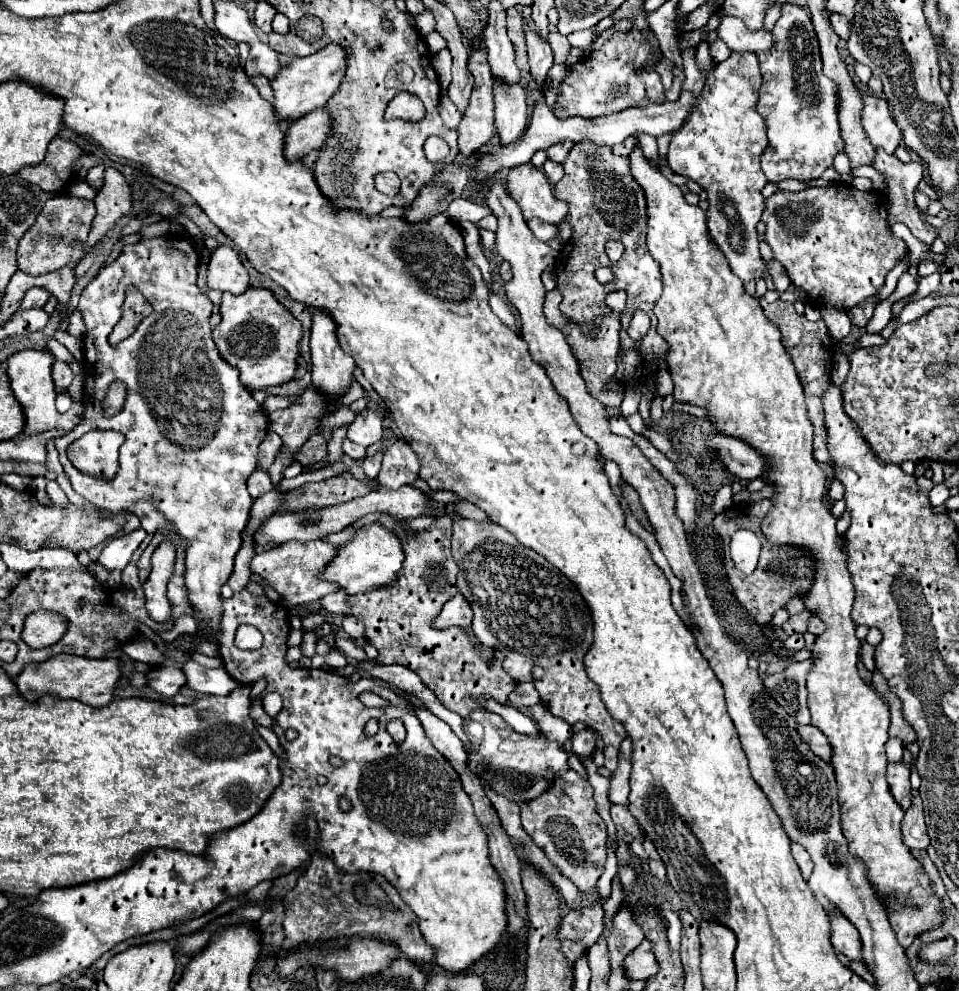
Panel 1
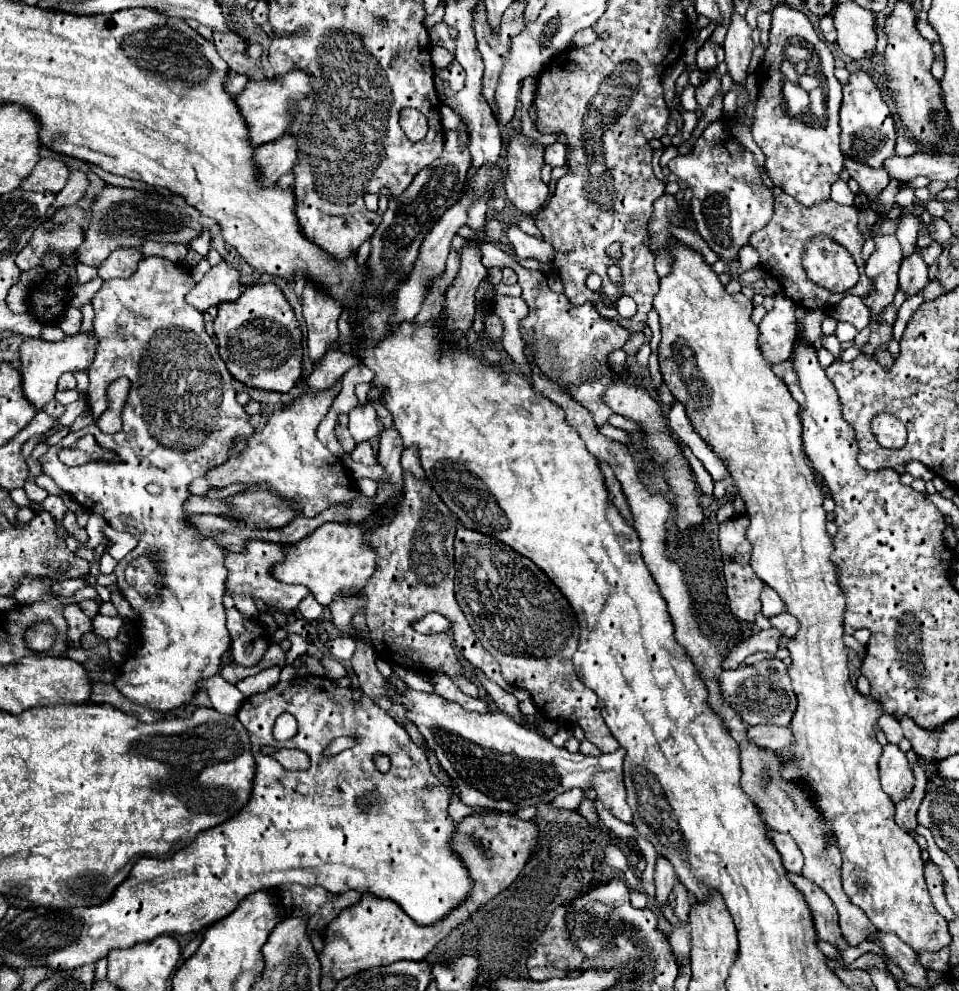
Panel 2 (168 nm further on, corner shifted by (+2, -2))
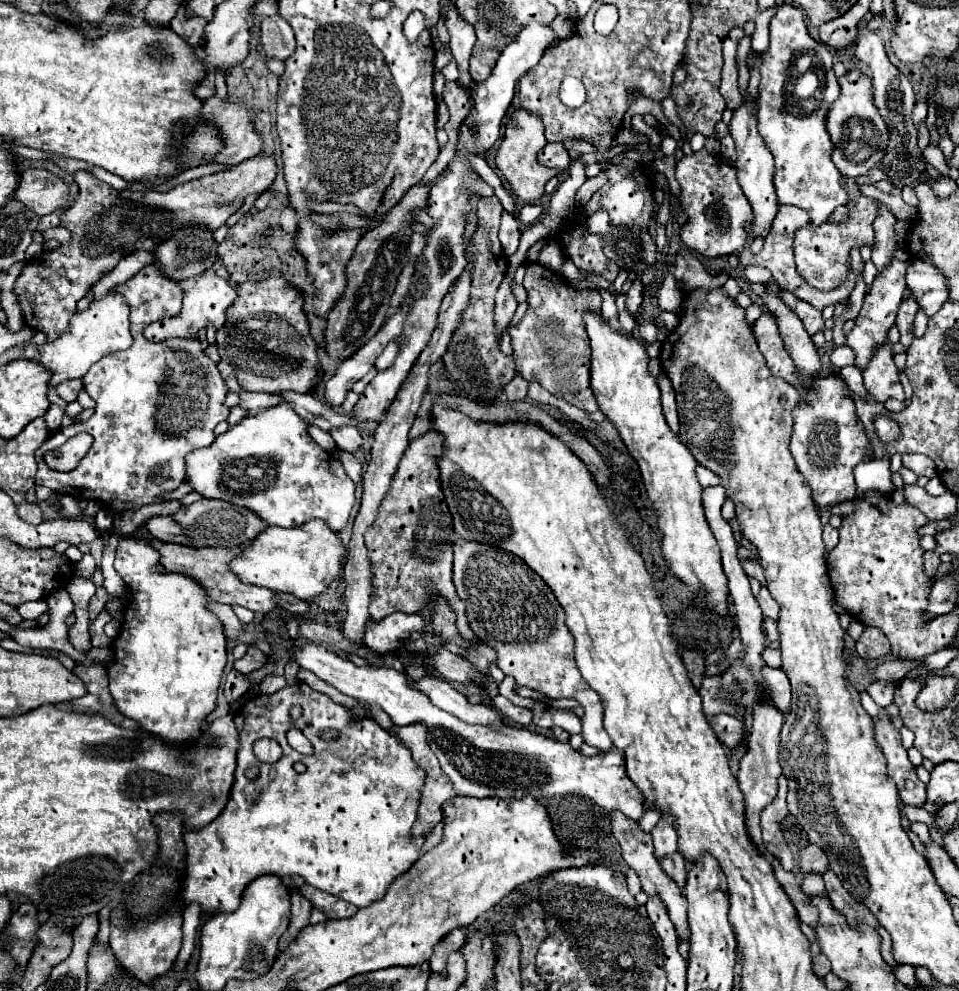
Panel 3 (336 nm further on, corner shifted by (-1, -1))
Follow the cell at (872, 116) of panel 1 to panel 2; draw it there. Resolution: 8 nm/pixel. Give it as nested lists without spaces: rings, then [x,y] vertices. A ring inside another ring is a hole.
[[[852,71],[848,83],[844,85],[844,99],[840,107],[840,149],[850,159],[860,159],[870,167],[882,167],[882,163],[896,155],[896,125],[888,105],[882,99],[880,89],[866,71]]]

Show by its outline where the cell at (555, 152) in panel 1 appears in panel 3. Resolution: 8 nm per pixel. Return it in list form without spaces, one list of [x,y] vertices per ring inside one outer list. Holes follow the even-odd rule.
[[[549,142],[541,152],[539,152],[539,164],[547,168],[555,168],[559,172],[565,172],[571,164],[569,152],[561,142]]]

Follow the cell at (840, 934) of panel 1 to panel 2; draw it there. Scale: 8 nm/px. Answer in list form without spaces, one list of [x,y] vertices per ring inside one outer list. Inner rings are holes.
[[[788,873],[788,879],[792,885],[798,887],[798,891],[804,895],[810,913],[814,917],[814,929],[816,935],[828,943],[836,943],[836,939],[842,937],[842,931],[838,927],[838,915],[836,909],[832,905],[832,901],[828,899],[828,895],[824,895],[824,891],[820,891],[820,887],[814,887],[808,879],[804,879],[802,875],[796,873]]]

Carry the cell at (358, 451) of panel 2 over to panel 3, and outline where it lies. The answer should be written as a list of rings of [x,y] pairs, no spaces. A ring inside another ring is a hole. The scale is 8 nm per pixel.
[[[345,426],[339,430],[331,430],[331,436],[333,436],[335,444],[345,452],[355,452],[363,444],[363,436],[357,426]]]

